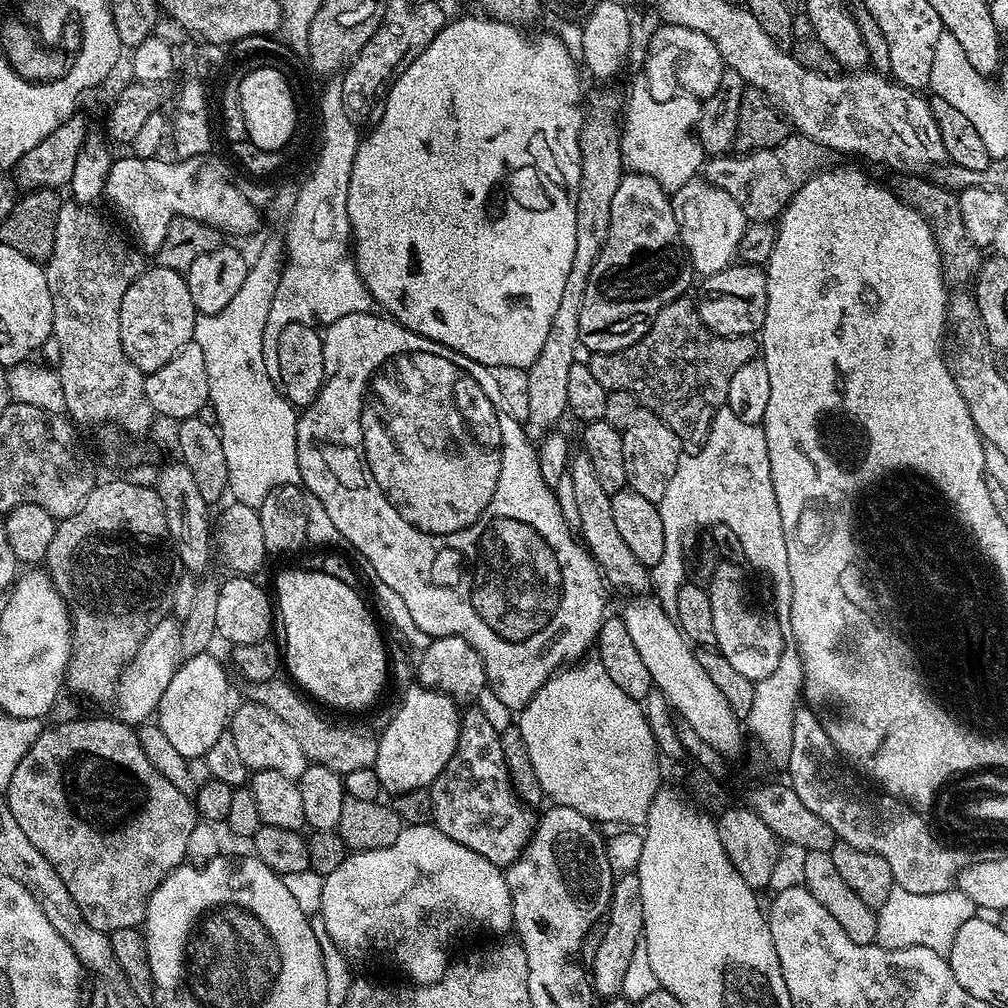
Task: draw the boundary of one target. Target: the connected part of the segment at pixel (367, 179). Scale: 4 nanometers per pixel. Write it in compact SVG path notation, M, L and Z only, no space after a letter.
M476 19L480 20L445 23L434 42L430 42L422 55L393 82L379 122L356 146L346 198L348 226L354 241L356 271L373 301L381 304L385 308L383 311L397 324L454 350L457 357L476 366L485 364L489 369L518 366L527 370L538 358L546 334L550 334L550 322L554 322L554 313L558 311L558 301L562 299L562 289L570 274L570 262L574 262L576 206L570 192L556 181L560 176L556 155L560 152L560 140L568 152L575 153L578 148L582 123L580 78L574 72L568 50L555 34L547 34L531 44L521 29L497 20Z

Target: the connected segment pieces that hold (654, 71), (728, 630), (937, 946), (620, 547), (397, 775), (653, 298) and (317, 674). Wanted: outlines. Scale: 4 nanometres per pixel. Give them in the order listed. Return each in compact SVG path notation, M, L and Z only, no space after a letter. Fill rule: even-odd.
M661 23L652 35L644 57L642 80L658 102L670 102L670 98L679 96L695 96L702 102L718 90L718 82L722 82L722 74L726 70L714 42L706 34L687 29L686 26Z
M717 563L706 587L710 598L710 611L714 613L715 647L724 655L726 662L730 662L734 670L738 670L738 674L746 674L748 680L755 682L774 674L778 658L786 655L786 632L782 624L780 629L779 622L770 613L763 612L752 601L742 569L744 568L739 563Z
M904 886L893 887L890 898L886 898L878 910L876 944L882 948L913 948L920 944L926 950L934 950L934 954L947 957L954 946L954 938L958 938L958 930L962 930L962 926L977 915L976 903L955 886L946 892L911 892L900 887Z
M583 454L573 455L570 460L571 468L572 500L576 503L576 516L580 519L579 535L596 563L600 565L605 581L611 587L613 584L624 592L647 593L652 586L650 570L645 564L638 562L630 546L626 546L626 541L623 540L622 533L614 522L612 497L609 492L602 490L602 482L598 482L598 474L594 474L594 466L590 466L590 458Z
M415 687L405 694L400 709L376 740L374 767L381 789L388 794L428 788L450 762L458 742L461 713L456 712L457 703L441 692Z
M628 172L621 175L618 182L618 190L614 190L614 199L610 201L610 230L606 242L600 251L598 262L594 266L594 270L588 279L586 286L586 298L582 298L582 314L578 314L578 334L580 335L580 344L588 347L589 353L594 352L621 352L626 346L630 346L634 342L638 342L648 332L648 328L652 325L652 319L660 313L662 309L672 300L681 299L685 295L684 292L692 284L692 276L694 277L694 269L688 259L688 254L684 250L684 243L680 237L680 227L676 221L676 209L672 207L669 193L660 187L660 183L649 176L643 176L637 172Z
M288 568L276 576L274 600L278 605L279 623L280 620L284 623L282 656L286 668L292 671L291 679L313 701L332 708L345 708L348 712L370 707L388 680L388 652L384 649L380 628L360 594L357 589L346 586L346 582L338 582L338 578L330 578L330 574L319 570L307 572L304 568Z

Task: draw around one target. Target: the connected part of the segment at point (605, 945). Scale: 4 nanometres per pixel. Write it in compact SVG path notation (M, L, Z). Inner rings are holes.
M629 874L619 877L619 879L617 879L615 883L613 883L612 901L609 902L608 904L606 919L608 921L608 925L606 926L606 934L602 938L602 942L600 943L600 949L598 950L598 954L595 956L594 959L592 959L592 961L590 961L590 983L592 985L593 993L595 993L597 997L604 996L603 998L611 998L614 996L621 995L621 993L625 991L624 983L626 983L628 980L628 963L630 963L631 960L635 958L636 952L638 956L638 949L641 947L642 937L644 934L644 915L642 914L642 894L640 893L640 879L637 878L634 874Z

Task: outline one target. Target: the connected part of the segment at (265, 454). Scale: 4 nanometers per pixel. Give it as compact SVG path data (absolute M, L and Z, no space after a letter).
M268 240L264 244L264 253L251 261L246 282L238 289L238 294L222 306L222 310L200 314L196 317L196 335L194 342L202 346L202 355L206 358L206 378L208 379L208 399L217 412L216 427L222 442L222 454L226 454L226 475L228 492L231 499L259 510L266 494L280 484L301 483L298 458L292 460L292 444L236 444L236 440L292 440L292 425L298 422L298 412L284 392L278 387L273 373L268 373L268 364L264 361L264 332L268 316L274 312L274 301L281 291L281 276L286 267L286 248L283 243Z

